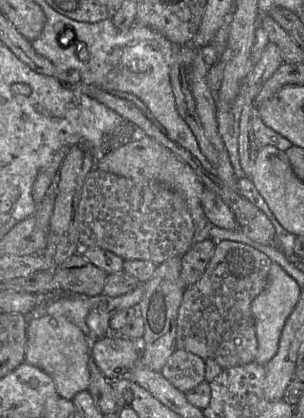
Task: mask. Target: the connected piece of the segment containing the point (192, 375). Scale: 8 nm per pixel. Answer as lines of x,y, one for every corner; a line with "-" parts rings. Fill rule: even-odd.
176,349
161,374
177,389
187,393
205,381
205,360
191,352

